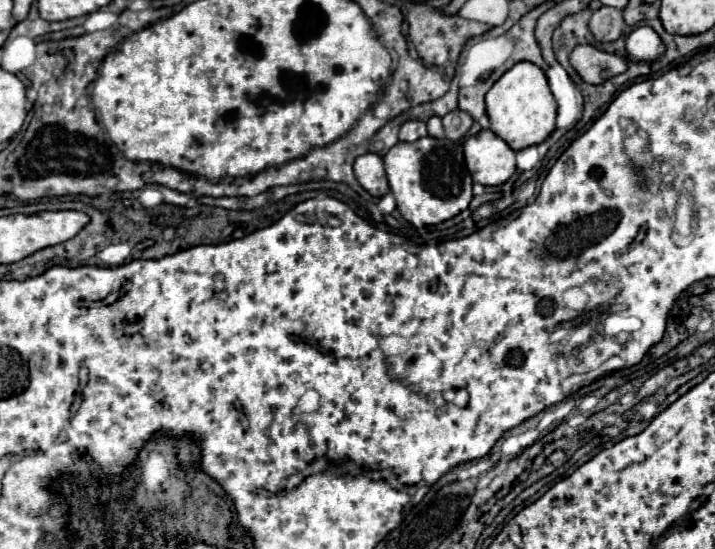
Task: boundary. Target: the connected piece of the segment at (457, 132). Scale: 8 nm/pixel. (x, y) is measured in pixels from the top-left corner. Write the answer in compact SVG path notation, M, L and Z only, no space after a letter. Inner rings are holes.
M452 111L448 115L442 117L442 123L444 123L444 133L446 133L446 139L450 141L458 141L466 135L466 131L472 127L474 119L466 113L466 111Z

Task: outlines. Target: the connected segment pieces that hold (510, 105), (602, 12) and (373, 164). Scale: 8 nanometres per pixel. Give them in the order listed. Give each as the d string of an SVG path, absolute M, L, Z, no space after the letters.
M516 63L486 93L486 115L490 129L504 139L510 149L520 151L542 143L556 129L556 101L544 71L534 63Z
M600 7L590 19L590 31L602 43L616 41L624 31L622 11L614 9L614 7Z
M376 153L360 155L354 161L354 175L356 175L358 183L374 197L382 197L390 191L382 157Z

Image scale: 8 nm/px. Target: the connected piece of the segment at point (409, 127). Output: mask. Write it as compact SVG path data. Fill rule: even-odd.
M406 121L402 127L400 127L400 133L398 133L398 139L400 141L416 141L420 137L426 137L426 123L424 121Z

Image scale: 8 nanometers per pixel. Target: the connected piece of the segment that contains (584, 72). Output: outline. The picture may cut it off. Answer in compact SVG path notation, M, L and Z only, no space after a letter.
M578 45L570 53L570 65L586 83L592 83L592 85L600 85L628 69L626 59L614 53L600 51L594 45Z

